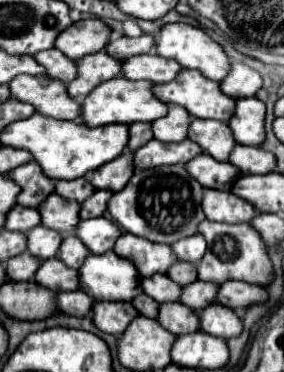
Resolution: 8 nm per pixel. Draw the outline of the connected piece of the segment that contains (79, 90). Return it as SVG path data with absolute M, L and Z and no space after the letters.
M103 51L79 59L77 61L79 77L69 83L69 95L75 97L77 101L83 101L83 97L103 81L123 75L121 65L123 61L115 61L113 57L109 57L109 53L103 53Z

